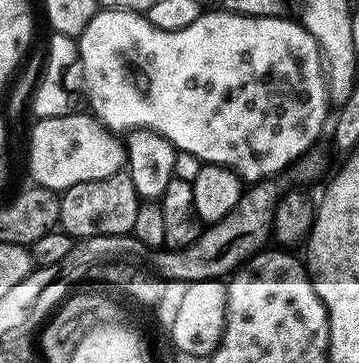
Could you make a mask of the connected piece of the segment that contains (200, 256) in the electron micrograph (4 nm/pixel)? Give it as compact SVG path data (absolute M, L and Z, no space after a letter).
M268 180L248 186L235 208L223 219L212 222L197 241L187 248L156 252L151 264L157 269L157 275L164 280L181 281L180 283L186 285L221 279L232 274L255 253L260 252L266 246L266 241L269 241L273 226L273 208L279 196L279 189L273 184L275 183Z

